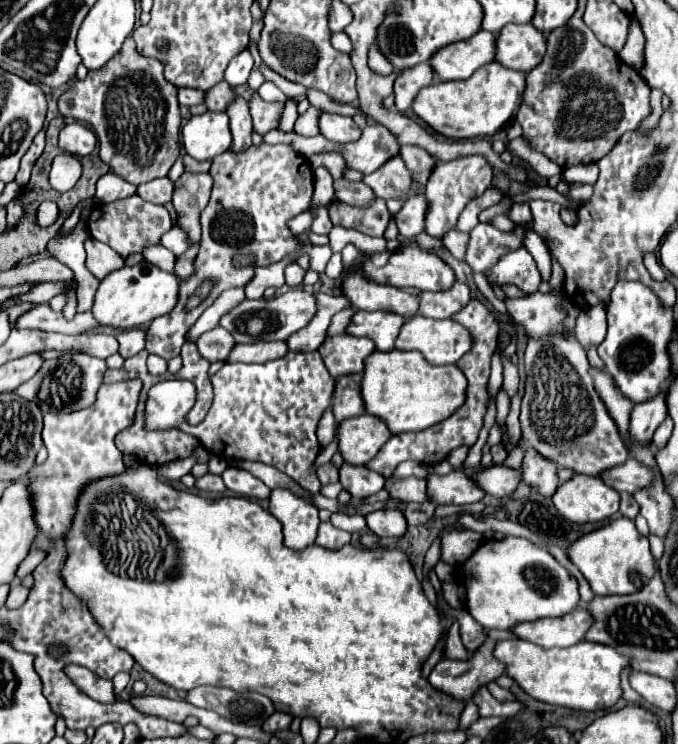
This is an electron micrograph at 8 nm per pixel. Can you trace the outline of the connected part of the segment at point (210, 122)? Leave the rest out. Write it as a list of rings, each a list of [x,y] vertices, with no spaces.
[[[205,112],[191,116],[181,130],[185,152],[197,160],[211,160],[231,146],[229,118],[225,112]]]

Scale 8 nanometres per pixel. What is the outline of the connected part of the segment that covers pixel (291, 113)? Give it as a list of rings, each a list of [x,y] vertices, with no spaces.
[[[291,100],[291,102],[285,104],[285,110],[283,110],[283,116],[281,116],[281,122],[279,122],[277,130],[281,130],[281,132],[291,132],[295,120],[297,120],[297,104]]]

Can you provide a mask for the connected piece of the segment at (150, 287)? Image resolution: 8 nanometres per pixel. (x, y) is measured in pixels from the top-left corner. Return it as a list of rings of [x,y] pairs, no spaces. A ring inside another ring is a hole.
[[[141,262],[137,266],[125,266],[121,270],[107,274],[101,280],[101,286],[95,294],[93,316],[101,326],[111,326],[111,328],[129,330],[135,326],[145,326],[153,322],[153,318],[173,310],[177,302],[177,290],[179,290],[179,278],[175,274],[163,272],[157,266],[151,266],[149,262]]]

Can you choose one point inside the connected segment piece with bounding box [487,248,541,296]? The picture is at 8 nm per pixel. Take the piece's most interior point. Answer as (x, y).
(517, 267)

